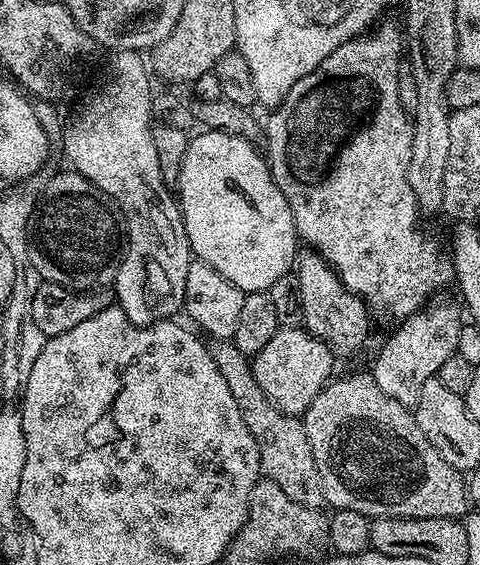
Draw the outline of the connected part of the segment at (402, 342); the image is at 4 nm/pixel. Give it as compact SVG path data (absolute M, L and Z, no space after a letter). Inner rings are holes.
M433 300L420 312L403 318L397 324L400 326L385 339L376 362L370 366L372 378L376 380L378 387L382 387L382 391L386 391L390 399L398 399L398 403L409 407L415 406L422 391L422 383L433 380L438 367L442 367L442 363L446 363L446 359L450 359L450 355L454 355L458 347L458 335L462 324L461 306L440 300Z

